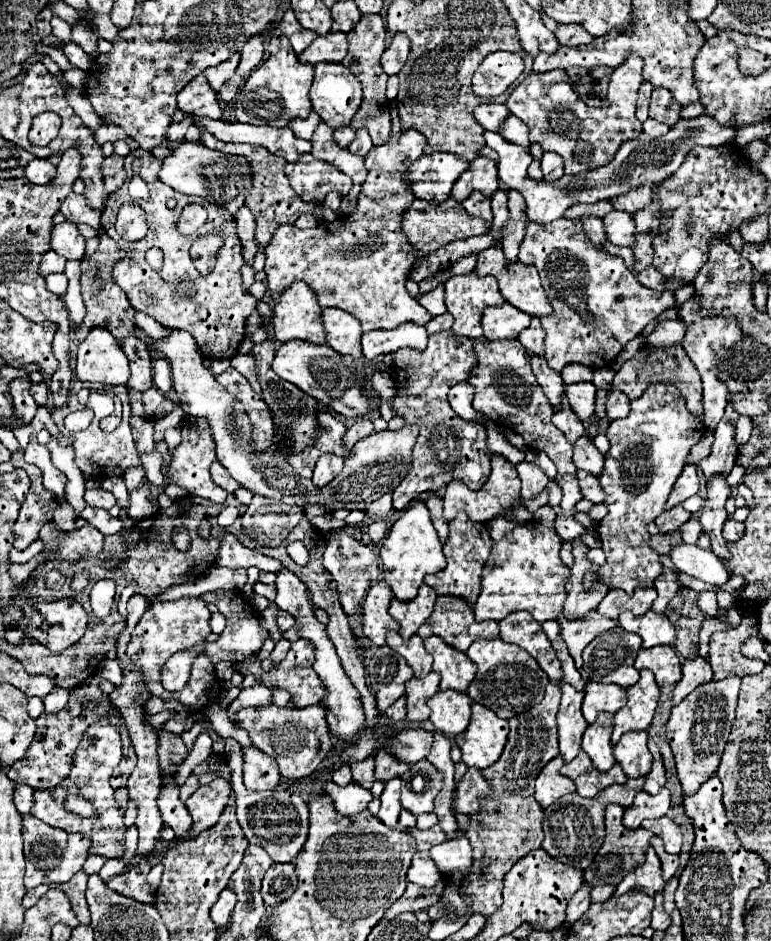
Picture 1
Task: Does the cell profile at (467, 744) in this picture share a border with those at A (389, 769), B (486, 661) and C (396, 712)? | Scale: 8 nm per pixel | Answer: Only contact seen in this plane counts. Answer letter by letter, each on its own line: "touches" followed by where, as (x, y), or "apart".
A: apart
B: touches (491, 710)
C: apart

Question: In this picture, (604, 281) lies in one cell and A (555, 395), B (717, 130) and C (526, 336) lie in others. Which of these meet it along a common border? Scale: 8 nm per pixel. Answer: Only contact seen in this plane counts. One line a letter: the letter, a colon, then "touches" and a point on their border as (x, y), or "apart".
A: touches (550, 366)
B: touches (544, 223)
C: touches (543, 337)

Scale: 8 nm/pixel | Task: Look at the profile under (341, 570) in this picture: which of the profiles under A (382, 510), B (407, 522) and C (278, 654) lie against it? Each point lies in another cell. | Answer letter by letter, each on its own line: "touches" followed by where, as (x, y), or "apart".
A: apart
B: touches (380, 565)
C: apart

